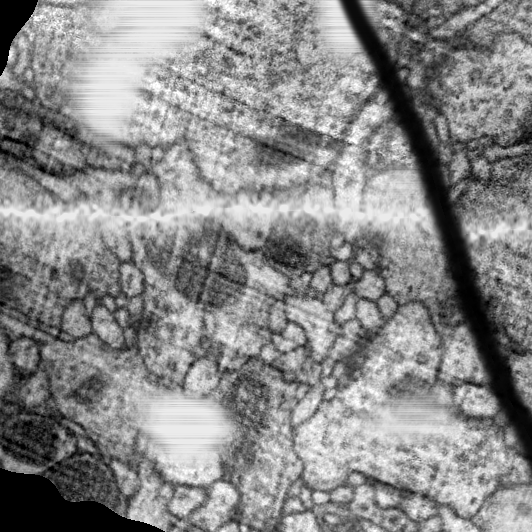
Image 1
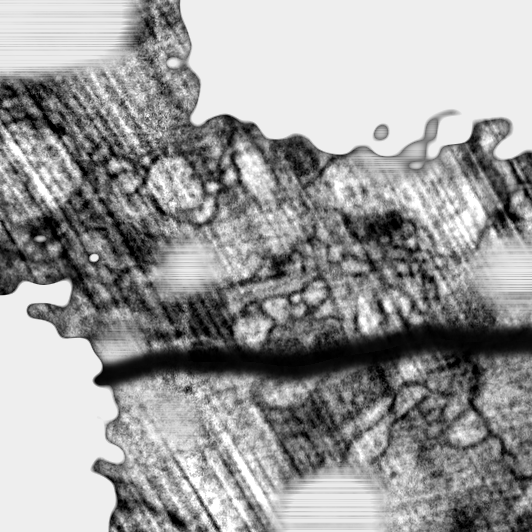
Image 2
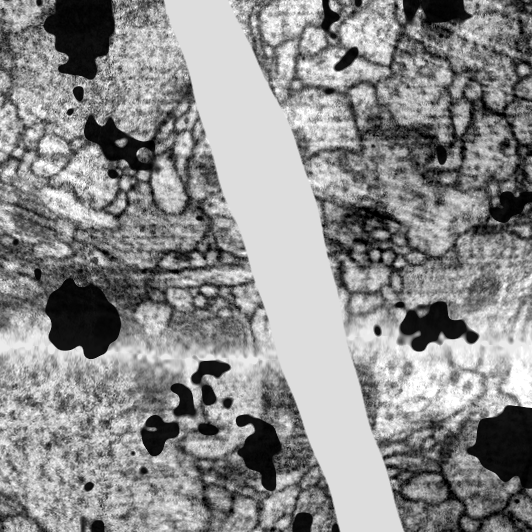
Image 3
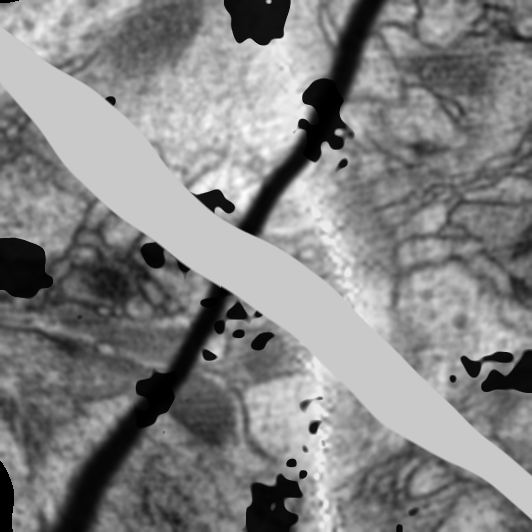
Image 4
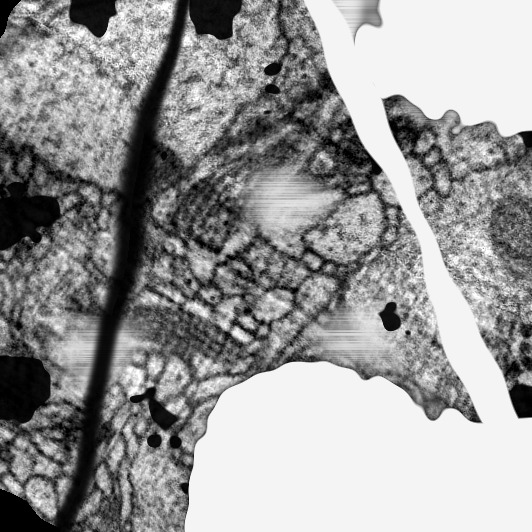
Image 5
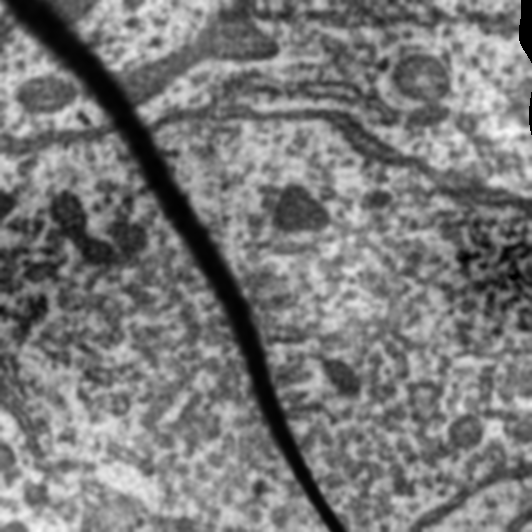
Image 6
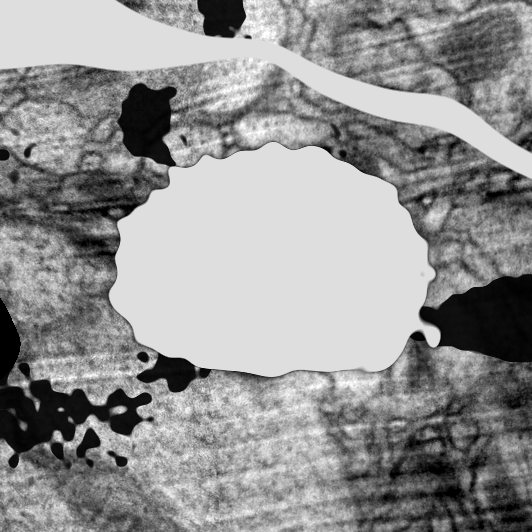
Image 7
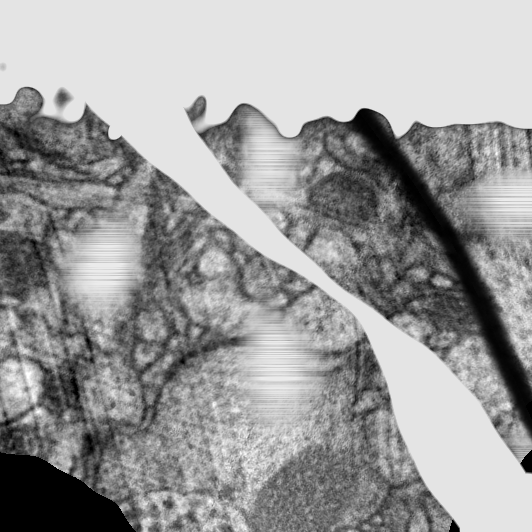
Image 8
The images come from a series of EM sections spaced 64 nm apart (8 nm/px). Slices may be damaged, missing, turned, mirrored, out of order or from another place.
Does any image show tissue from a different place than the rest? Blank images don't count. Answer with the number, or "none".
6

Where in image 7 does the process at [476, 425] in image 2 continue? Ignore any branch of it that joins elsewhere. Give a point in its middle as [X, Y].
[463, 432]

